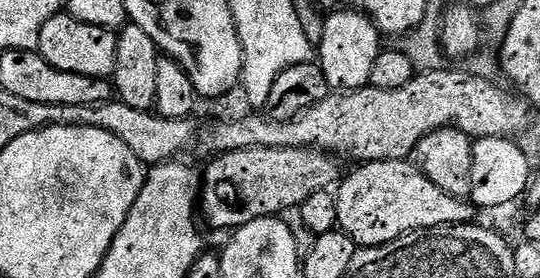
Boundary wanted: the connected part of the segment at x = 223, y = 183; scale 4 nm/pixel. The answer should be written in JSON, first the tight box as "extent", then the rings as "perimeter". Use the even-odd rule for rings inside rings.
{"extent":[198,147,341,231],"perimeter":[[[254,147],[211,158],[204,173],[204,189],[198,193],[198,209],[216,229],[235,231],[254,219],[282,215],[310,195],[331,190],[341,180],[341,162],[319,149],[271,149]]]}

